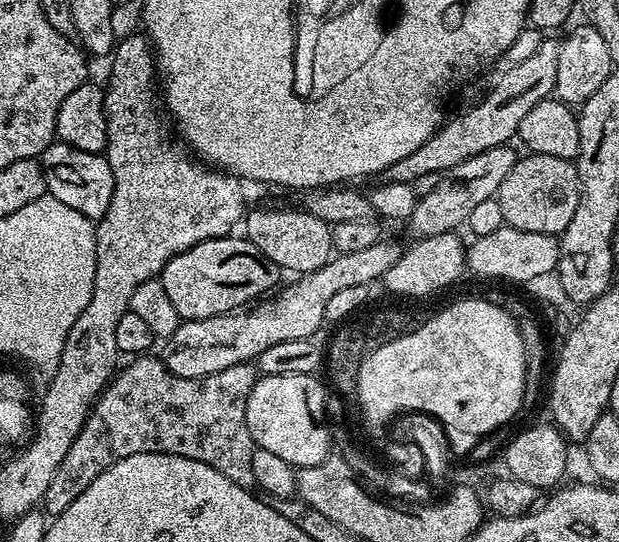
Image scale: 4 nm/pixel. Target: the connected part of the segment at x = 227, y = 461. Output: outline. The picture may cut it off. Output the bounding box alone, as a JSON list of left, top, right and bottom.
[44,356,257,516]

